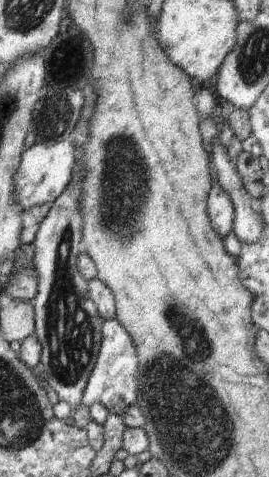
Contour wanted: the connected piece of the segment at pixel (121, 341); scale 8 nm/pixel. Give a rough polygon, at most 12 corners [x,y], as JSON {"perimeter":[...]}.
{"perimeter":[[102,320],[82,404],[121,416],[139,399],[138,353],[122,323]]}

